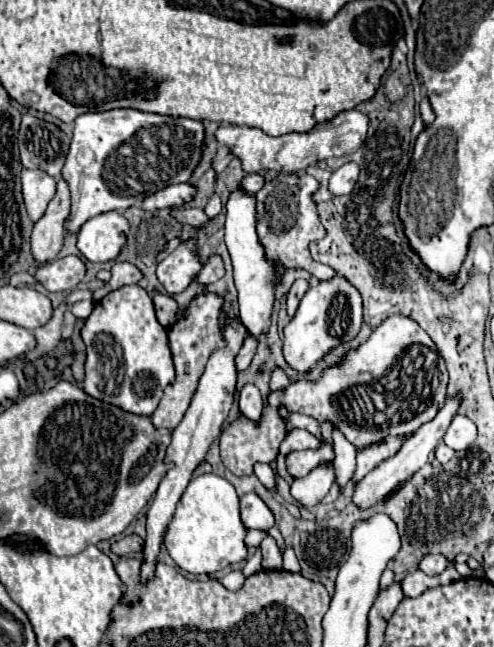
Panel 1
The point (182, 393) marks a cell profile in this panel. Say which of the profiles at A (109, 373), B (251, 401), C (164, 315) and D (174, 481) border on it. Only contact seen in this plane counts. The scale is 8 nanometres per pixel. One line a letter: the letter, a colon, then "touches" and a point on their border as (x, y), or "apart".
A: touches (173, 367)
B: apart
C: touches (176, 319)
D: touches (203, 372)

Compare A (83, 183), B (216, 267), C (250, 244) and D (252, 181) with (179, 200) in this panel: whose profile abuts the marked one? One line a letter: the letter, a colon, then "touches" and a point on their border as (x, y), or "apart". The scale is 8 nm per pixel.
A: touches (163, 188)
B: apart
C: apart
D: apart

